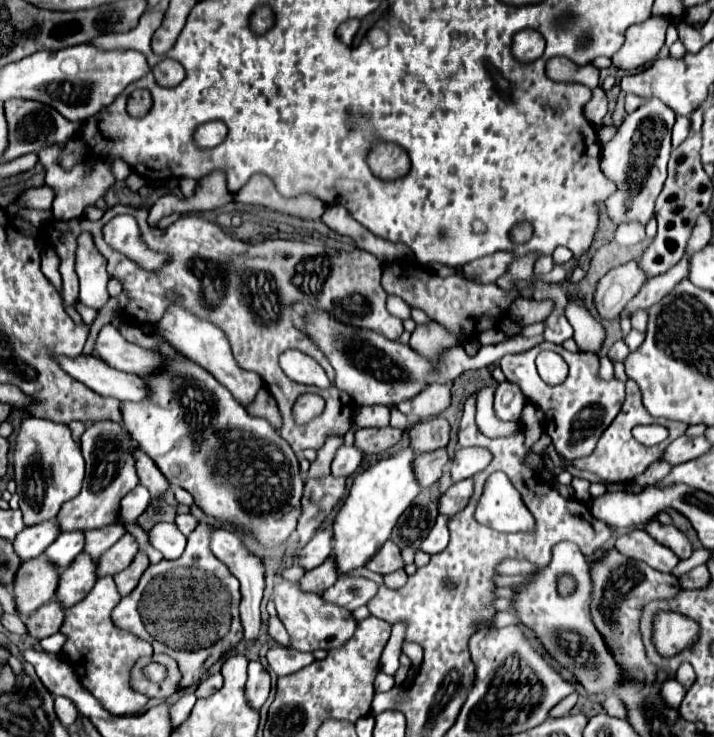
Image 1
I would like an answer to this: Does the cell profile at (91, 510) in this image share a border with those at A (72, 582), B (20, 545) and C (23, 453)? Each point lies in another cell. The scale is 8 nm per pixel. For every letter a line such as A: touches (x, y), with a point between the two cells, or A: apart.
A: apart
B: touches (58, 525)
C: touches (81, 482)

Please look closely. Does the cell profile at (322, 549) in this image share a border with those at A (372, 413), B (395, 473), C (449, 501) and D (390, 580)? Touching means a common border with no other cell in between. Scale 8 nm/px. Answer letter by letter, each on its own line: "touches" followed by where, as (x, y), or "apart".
A: apart
B: touches (332, 542)
C: apart
D: apart

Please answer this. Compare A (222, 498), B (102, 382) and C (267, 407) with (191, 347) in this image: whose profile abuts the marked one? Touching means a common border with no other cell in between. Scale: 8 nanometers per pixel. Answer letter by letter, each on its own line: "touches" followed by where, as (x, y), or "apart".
A: touches (208, 372)
B: apart
C: touches (255, 398)

